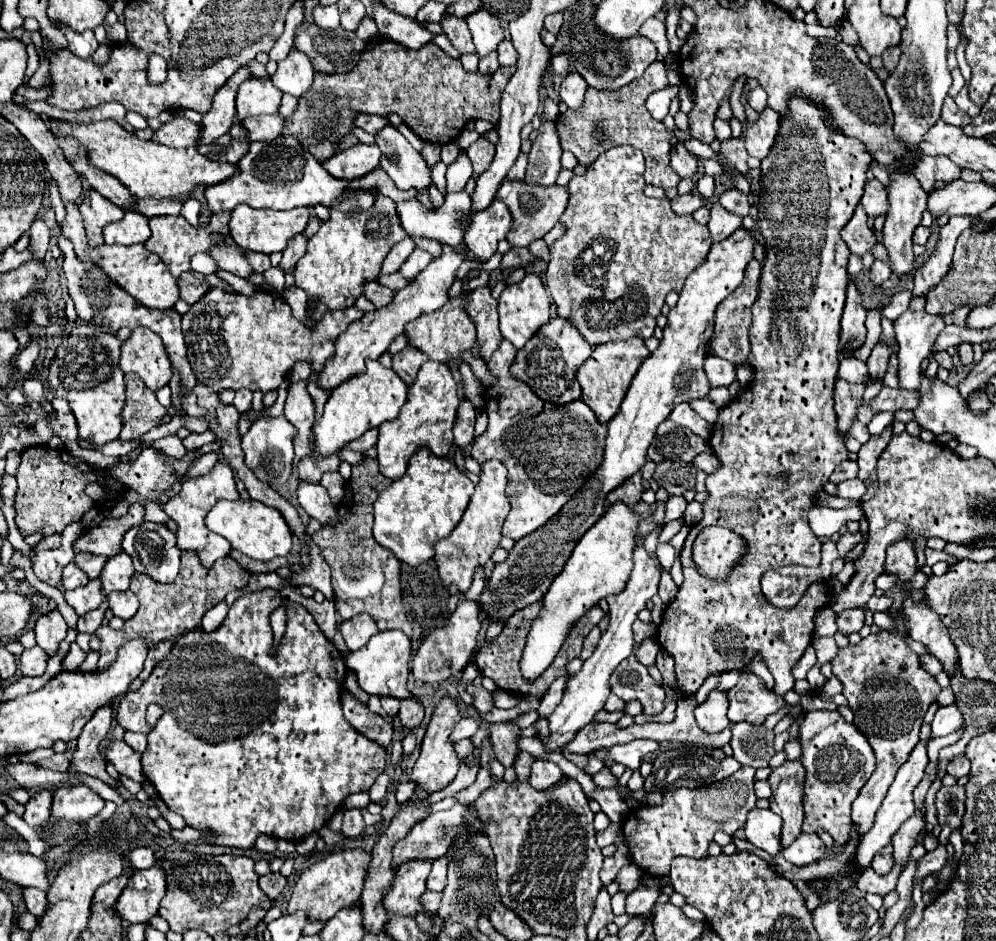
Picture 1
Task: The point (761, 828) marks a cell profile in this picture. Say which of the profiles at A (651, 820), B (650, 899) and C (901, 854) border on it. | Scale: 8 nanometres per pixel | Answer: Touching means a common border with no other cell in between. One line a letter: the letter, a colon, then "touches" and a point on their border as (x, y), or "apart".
A: touches (747, 814)
B: apart
C: apart

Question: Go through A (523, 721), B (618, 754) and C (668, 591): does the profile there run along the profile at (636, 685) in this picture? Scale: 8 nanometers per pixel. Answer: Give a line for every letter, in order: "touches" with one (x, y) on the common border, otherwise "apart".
A: apart
B: apart
C: apart

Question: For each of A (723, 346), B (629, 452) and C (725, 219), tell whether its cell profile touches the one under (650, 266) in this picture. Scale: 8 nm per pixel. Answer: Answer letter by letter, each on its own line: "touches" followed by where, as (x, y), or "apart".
A: apart
B: touches (696, 267)
C: touches (709, 233)

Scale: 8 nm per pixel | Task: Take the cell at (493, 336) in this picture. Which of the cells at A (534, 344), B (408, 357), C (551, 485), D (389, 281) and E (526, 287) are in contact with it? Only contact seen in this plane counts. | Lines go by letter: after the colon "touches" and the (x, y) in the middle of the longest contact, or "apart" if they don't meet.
A: apart
B: apart
C: touches (496, 351)
D: apart
E: touches (498, 321)

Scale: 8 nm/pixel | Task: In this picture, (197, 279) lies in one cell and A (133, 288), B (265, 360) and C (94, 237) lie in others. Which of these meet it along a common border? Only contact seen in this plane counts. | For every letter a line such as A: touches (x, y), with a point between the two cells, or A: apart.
A: touches (178, 288)
B: touches (208, 289)
C: apart

